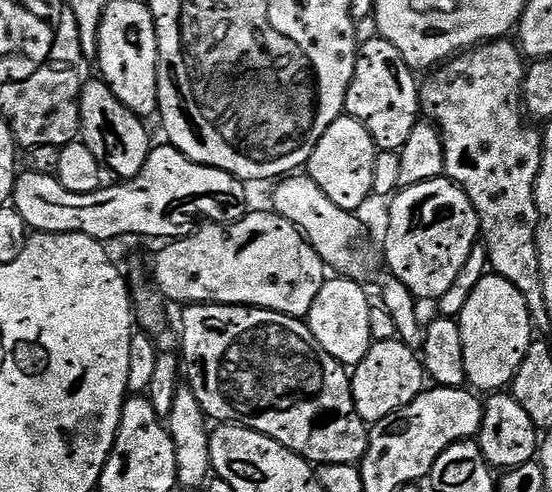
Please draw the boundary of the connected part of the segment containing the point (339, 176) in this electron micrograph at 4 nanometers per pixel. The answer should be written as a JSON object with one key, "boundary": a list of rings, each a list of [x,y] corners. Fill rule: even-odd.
{"boundary":[[[343,114],[336,122],[332,122],[332,126],[328,126],[328,130],[324,130],[324,138],[320,138],[316,150],[310,156],[308,174],[316,182],[316,186],[320,186],[320,190],[324,190],[324,194],[328,194],[328,198],[332,198],[332,202],[336,202],[336,206],[357,213],[358,207],[366,199],[371,199],[374,191],[372,170],[376,166],[377,157],[378,152],[374,147],[374,140],[368,134],[368,130],[364,130],[364,126],[360,122],[356,122],[352,117]]]}

